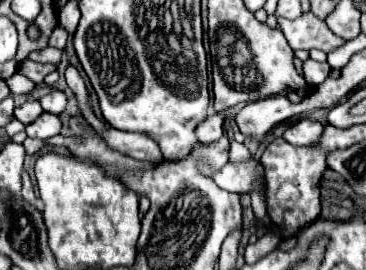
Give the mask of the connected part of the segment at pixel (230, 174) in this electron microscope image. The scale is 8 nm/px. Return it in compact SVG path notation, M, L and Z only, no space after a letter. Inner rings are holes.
M254 160L246 164L228 162L220 172L214 174L214 182L226 192L250 192L250 186L254 182L254 166Z

